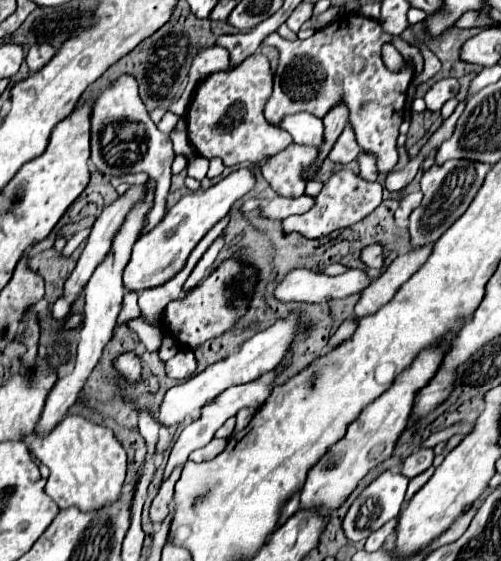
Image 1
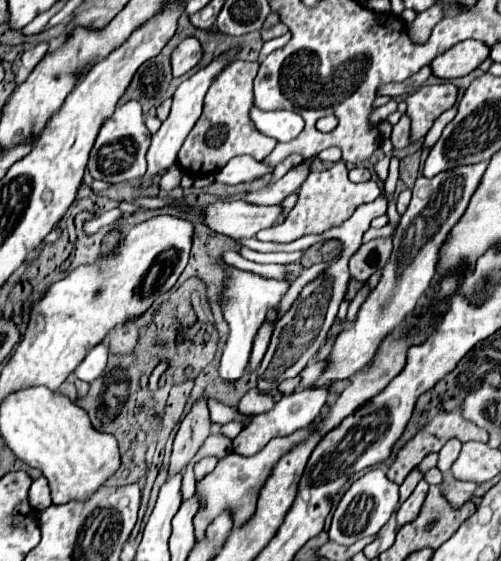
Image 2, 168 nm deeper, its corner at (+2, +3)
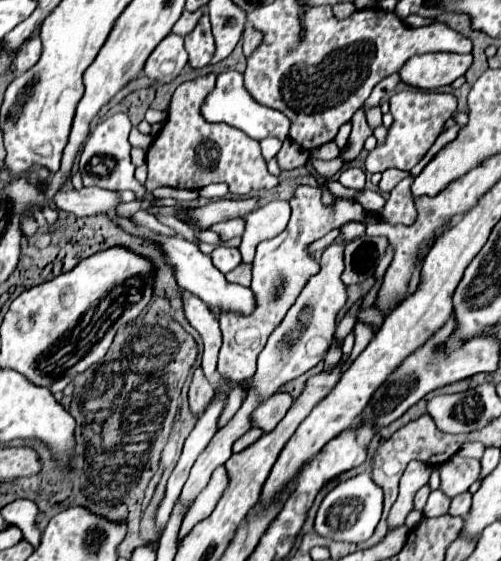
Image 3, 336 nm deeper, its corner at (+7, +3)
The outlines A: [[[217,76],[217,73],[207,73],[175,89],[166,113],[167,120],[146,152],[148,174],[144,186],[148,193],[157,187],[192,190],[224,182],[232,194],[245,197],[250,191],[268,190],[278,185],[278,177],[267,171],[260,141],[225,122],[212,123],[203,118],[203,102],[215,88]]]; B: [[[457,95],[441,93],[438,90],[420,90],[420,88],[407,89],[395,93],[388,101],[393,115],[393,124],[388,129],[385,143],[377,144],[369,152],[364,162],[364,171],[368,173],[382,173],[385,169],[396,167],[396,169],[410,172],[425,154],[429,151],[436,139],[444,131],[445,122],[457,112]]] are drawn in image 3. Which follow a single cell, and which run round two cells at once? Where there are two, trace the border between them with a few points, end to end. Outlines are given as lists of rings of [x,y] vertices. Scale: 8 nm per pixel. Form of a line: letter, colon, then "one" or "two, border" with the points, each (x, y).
A: one
B: one

